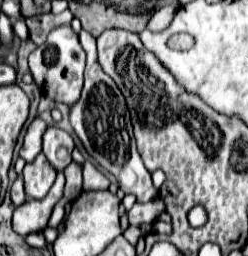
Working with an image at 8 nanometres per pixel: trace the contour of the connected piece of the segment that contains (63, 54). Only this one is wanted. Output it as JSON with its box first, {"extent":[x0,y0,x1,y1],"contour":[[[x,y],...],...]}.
{"extent":[29,25,85,105],"contour":[[[71,25],[57,27],[49,33],[45,45],[37,47],[29,55],[29,67],[35,83],[43,89],[47,97],[53,101],[61,101],[65,105],[73,105],[79,99],[83,87],[83,69],[85,69],[85,51],[79,45],[77,35],[71,31]]]}

